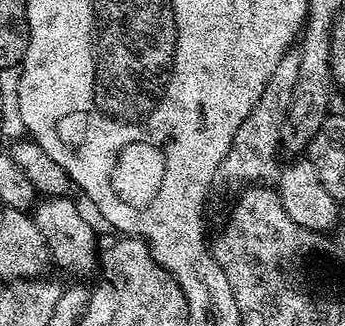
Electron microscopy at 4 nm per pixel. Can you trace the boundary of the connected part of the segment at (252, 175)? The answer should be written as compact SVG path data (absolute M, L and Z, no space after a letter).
M290 51L283 55L279 61L279 67L275 67L275 75L267 83L259 103L243 119L243 127L235 131L235 139L231 139L231 151L223 159L223 163L217 172L217 181L225 185L244 186L246 183L257 183L273 169L273 160L281 149L281 136L283 135L283 123L287 119L287 111L291 107L291 99L295 87L299 83L299 65L301 54Z

